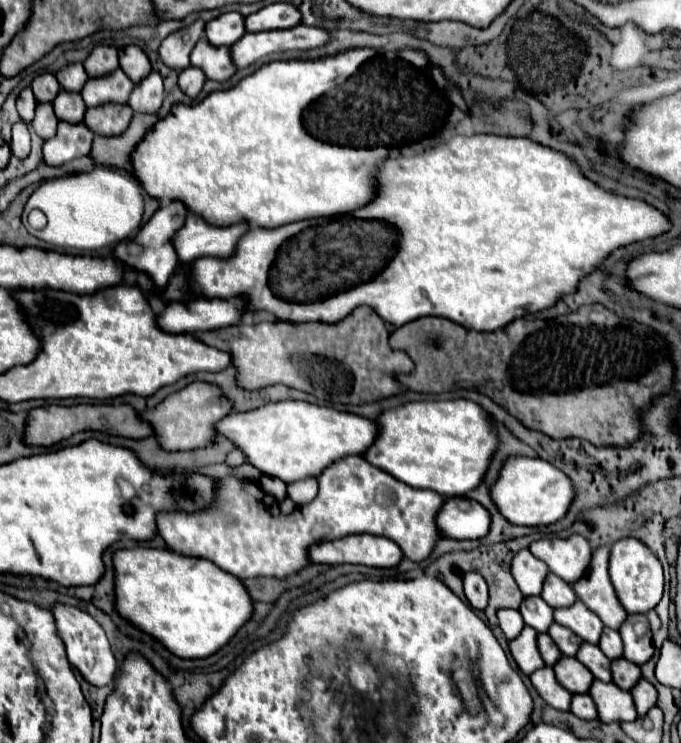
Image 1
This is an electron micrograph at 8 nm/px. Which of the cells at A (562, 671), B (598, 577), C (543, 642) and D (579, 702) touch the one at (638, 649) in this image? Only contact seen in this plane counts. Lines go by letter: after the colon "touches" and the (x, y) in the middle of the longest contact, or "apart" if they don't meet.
A: apart
B: touches (623, 622)
C: apart
D: apart

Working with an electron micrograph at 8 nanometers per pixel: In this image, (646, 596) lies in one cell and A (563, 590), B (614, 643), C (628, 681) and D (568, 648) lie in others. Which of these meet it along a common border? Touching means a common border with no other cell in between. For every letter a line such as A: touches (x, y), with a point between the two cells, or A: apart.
A: apart
B: apart
C: apart
D: apart

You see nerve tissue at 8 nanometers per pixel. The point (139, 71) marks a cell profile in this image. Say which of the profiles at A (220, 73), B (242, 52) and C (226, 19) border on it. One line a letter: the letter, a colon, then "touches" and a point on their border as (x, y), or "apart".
A: apart
B: apart
C: apart

